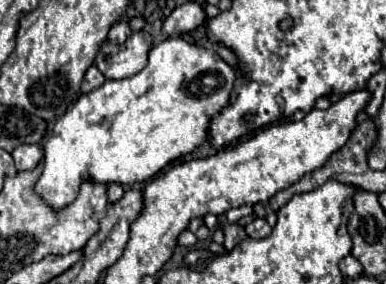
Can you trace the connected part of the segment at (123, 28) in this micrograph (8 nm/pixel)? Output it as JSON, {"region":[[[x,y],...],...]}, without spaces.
{"region":[[[119,21],[119,23],[115,23],[115,25],[111,27],[107,41],[111,41],[111,43],[125,43],[125,41],[129,39],[129,35],[131,35],[129,25],[127,25],[125,21]]]}

